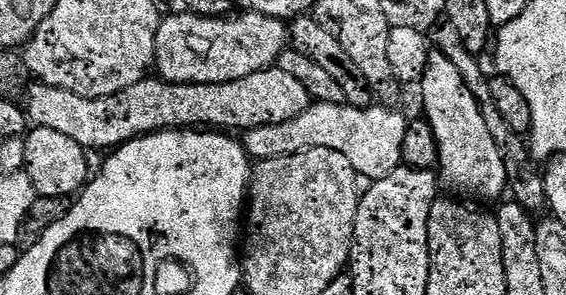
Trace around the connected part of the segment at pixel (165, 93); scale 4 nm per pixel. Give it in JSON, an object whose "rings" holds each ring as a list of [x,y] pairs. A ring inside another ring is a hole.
{"rings":[[[276,65],[266,67],[260,73],[252,73],[240,81],[227,83],[166,83],[157,77],[147,77],[120,93],[95,99],[80,97],[76,93],[68,93],[68,89],[56,89],[46,83],[34,81],[24,96],[24,110],[31,124],[44,129],[56,129],[91,152],[102,151],[105,147],[117,149],[123,143],[139,139],[141,135],[155,135],[157,131],[217,129],[222,133],[245,133],[260,129],[262,125],[284,125],[286,121],[300,117],[310,106],[312,100],[308,89],[304,89],[300,81],[296,81]]]}

